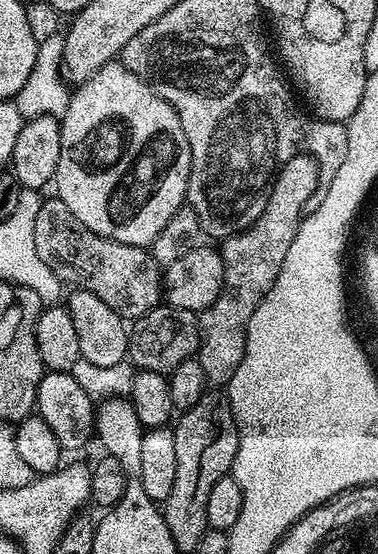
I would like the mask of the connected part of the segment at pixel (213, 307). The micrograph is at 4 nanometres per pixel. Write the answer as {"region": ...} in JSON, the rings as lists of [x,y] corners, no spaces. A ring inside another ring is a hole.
{"region":[[[309,154],[293,155],[279,169],[279,173],[275,175],[275,180],[271,183],[271,195],[267,198],[261,216],[257,216],[257,220],[248,230],[233,234],[222,243],[223,284],[225,289],[222,294],[217,296],[217,300],[213,300],[213,304],[209,304],[207,310],[198,315],[199,352],[197,357],[201,368],[205,368],[208,383],[220,382],[220,384],[226,384],[230,382],[233,372],[237,372],[237,364],[241,364],[245,352],[249,320],[261,304],[263,297],[273,288],[273,284],[281,272],[281,264],[285,264],[285,256],[289,253],[289,247],[293,245],[299,226],[303,222],[310,200],[314,194],[318,193],[320,193],[320,189],[317,160]]]}

